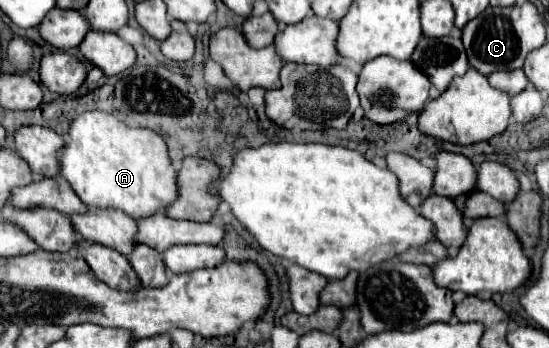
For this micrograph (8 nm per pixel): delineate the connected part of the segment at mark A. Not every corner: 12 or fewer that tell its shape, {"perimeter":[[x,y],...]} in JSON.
{"perimeter":[[108,112],[70,122],[60,176],[128,216],[176,198],[166,142]]}

